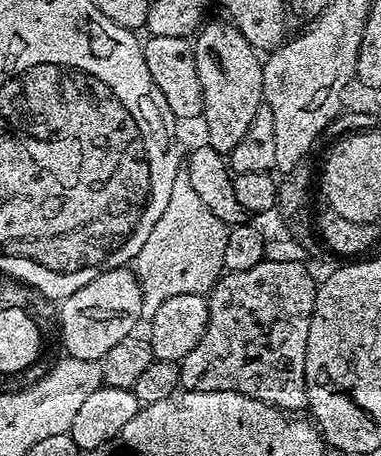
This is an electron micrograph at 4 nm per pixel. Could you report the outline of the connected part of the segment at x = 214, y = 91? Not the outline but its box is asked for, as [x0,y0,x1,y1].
[193,20,262,156]

